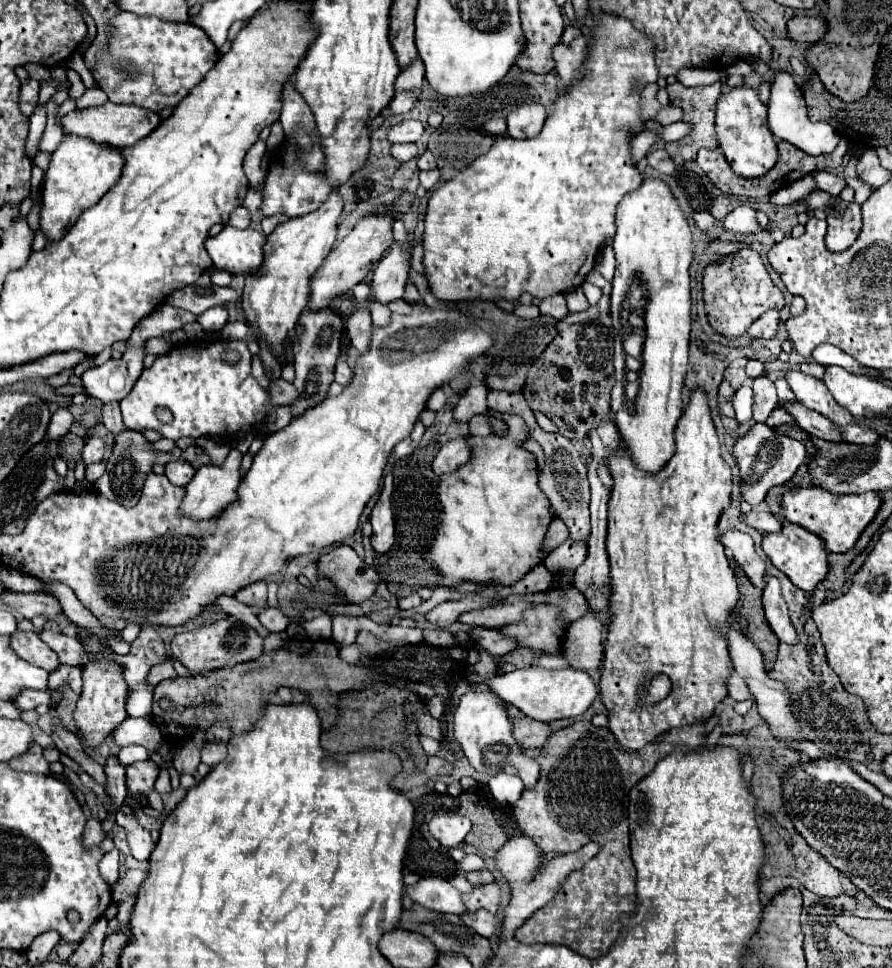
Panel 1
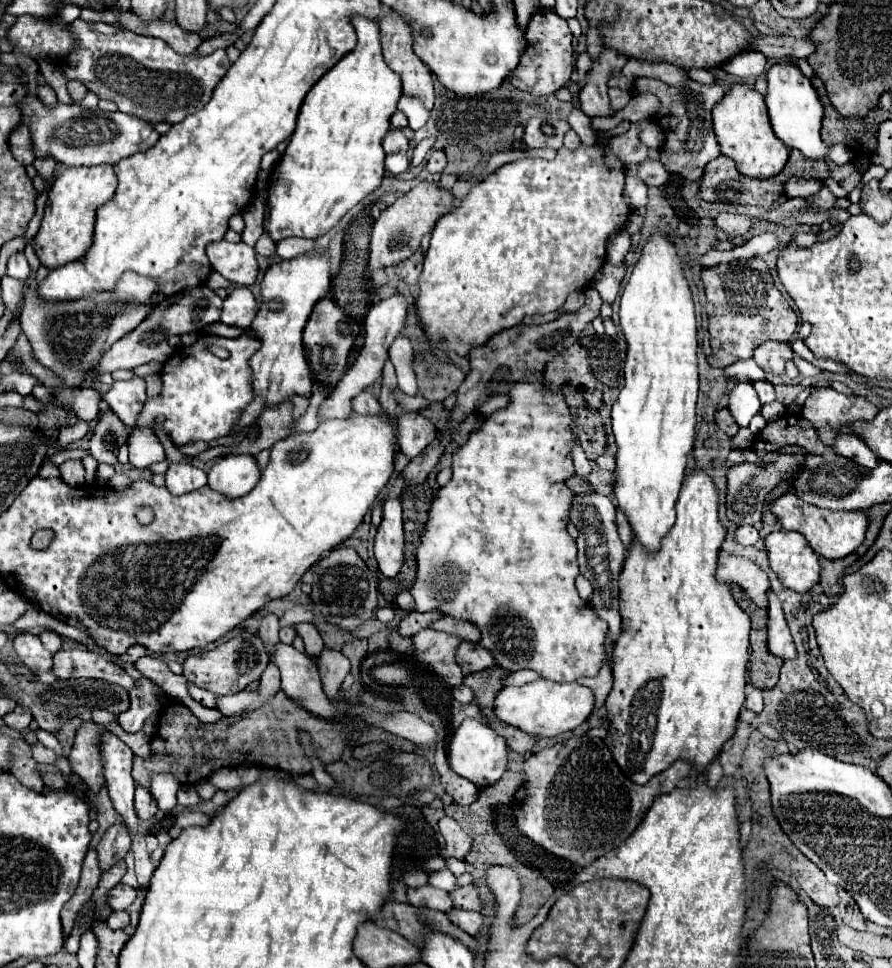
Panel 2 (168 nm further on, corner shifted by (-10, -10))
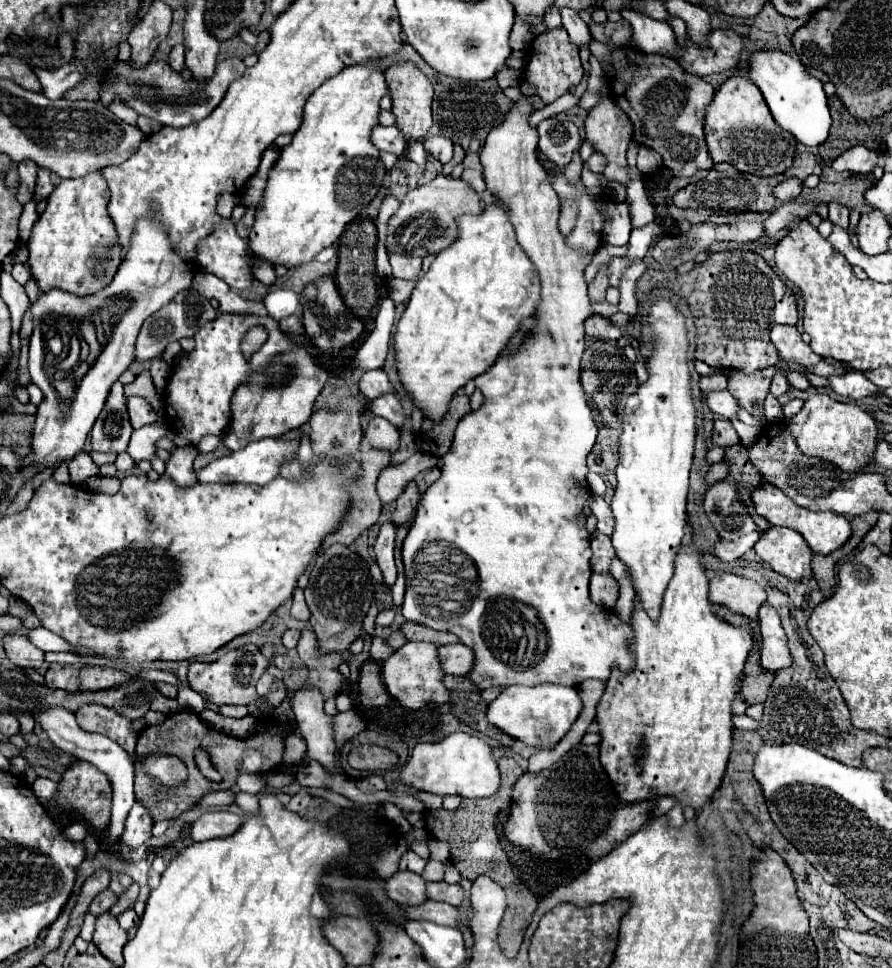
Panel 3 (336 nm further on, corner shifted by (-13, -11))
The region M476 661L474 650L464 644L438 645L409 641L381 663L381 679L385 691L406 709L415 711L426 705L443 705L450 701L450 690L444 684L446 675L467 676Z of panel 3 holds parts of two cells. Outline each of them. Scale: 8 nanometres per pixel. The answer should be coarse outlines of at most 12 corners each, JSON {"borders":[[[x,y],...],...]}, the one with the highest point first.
{"borders":[[[409,641],[381,663],[406,709],[450,701],[439,647]],[[464,644],[439,647],[446,675],[467,676],[476,661]]]}

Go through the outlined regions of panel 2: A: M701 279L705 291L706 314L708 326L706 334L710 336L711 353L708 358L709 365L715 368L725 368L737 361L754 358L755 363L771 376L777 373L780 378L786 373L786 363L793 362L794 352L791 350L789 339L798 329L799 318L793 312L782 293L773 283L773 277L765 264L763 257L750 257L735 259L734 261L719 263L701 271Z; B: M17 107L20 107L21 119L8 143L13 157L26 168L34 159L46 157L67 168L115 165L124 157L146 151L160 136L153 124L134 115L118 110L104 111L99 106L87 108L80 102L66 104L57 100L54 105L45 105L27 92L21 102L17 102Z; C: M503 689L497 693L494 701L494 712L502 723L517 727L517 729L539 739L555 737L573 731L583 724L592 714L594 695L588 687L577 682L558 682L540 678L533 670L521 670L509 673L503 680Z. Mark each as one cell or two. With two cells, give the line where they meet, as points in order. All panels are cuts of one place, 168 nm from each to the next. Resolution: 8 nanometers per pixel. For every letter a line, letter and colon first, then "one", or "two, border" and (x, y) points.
A: two, border (788, 343), (771, 339), (766, 340), (753, 352), (754, 357)
B: two, border (18, 126), (24, 125), (28, 129), (30, 145), (35, 158)
C: two, border (539, 678), (537, 677), (519, 685), (504, 686)

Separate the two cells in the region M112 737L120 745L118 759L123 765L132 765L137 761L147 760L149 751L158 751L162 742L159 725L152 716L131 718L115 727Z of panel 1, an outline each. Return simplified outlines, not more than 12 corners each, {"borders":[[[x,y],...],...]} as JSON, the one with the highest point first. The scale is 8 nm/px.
{"borders":[[[127,716],[112,737],[120,748],[158,751],[163,738],[152,716]],[[141,745],[120,748],[118,759],[123,765],[147,760],[150,749]]]}

